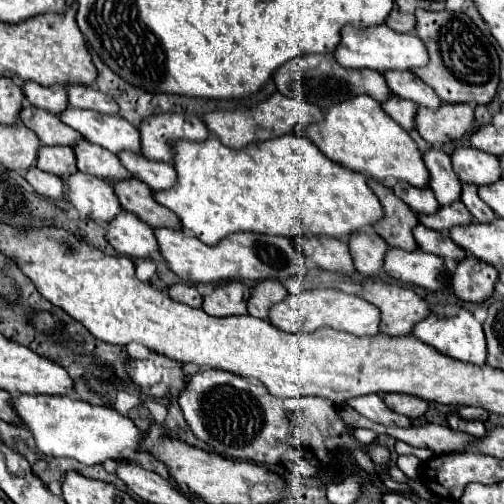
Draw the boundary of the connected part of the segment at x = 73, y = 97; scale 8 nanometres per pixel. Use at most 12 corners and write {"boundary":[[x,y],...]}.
{"boundary":[[67,87],[69,105],[119,115],[113,97],[95,87]]}

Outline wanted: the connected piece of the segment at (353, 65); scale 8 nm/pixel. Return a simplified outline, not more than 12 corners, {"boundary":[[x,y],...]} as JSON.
{"boundary":[[345,29],[335,59],[347,69],[413,71],[429,63],[423,41]]}

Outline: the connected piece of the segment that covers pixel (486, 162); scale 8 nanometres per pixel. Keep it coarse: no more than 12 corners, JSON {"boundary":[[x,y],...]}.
{"boundary":[[473,147],[451,155],[463,183],[493,185],[501,163]]}

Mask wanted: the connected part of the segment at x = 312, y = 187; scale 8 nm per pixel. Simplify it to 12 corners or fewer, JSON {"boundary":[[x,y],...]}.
{"boundary":[[305,135],[177,141],[155,201],[207,245],[347,241],[383,217]]}

